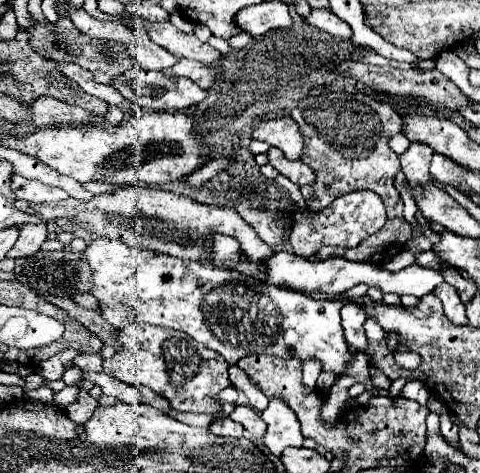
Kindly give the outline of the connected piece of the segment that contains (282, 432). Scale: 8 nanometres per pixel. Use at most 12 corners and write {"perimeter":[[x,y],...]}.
{"perimeter":[[270,402],[262,444],[280,456],[300,448],[300,422],[284,402]]}

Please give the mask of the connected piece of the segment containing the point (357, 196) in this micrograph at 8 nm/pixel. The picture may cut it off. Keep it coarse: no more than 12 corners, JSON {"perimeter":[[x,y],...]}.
{"perimeter":[[370,190],[320,214],[296,210],[288,244],[304,258],[322,246],[354,248],[386,222]]}

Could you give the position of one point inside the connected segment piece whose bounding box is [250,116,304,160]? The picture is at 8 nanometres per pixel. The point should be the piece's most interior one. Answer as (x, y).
(282, 133)

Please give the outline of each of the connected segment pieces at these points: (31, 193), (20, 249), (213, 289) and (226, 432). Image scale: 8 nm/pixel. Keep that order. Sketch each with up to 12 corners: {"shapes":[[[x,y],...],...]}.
{"shapes":[[[12,176],[12,190],[30,204],[70,198],[60,188]],[[22,224],[8,258],[26,258],[40,250],[48,226]],[[106,238],[102,318],[180,330],[228,366],[352,358],[340,300]],[[230,418],[210,424],[212,434],[240,438],[244,428]]]}

